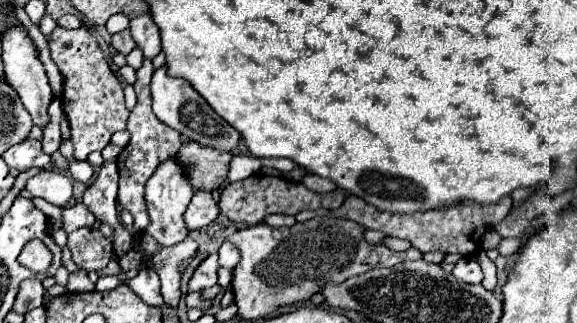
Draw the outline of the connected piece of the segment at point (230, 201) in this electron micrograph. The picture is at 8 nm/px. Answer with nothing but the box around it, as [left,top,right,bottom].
[220,175,350,225]

